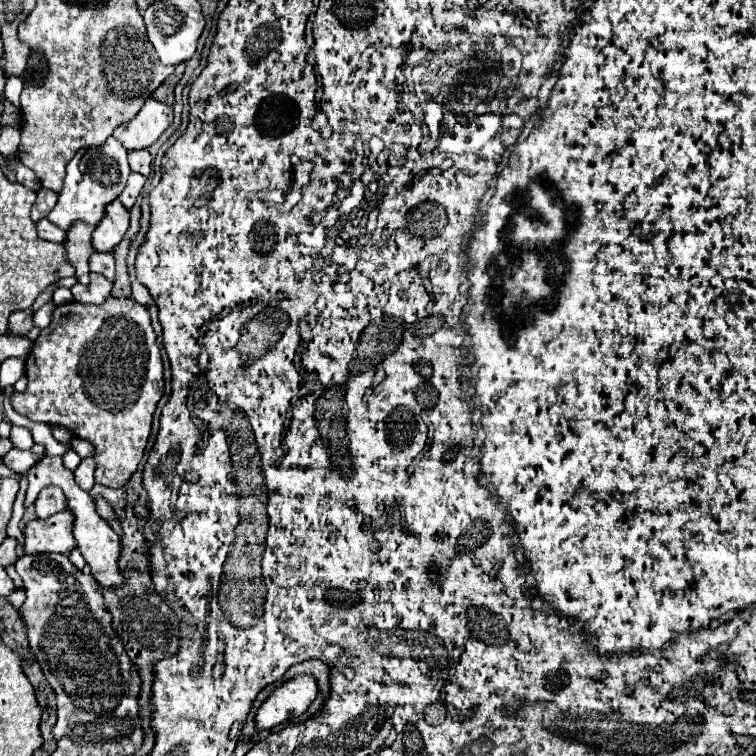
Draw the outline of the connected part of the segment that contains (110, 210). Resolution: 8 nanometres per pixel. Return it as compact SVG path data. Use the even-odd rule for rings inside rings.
M119 200L107 206L107 216L97 224L93 232L93 244L99 252L113 252L113 248L123 240L129 228L129 210L123 208Z

